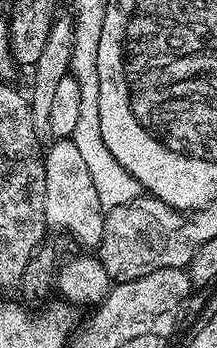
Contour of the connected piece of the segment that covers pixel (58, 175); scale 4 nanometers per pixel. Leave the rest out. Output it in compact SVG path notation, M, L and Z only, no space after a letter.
M55 139L46 150L43 168L45 169L45 217L48 228L55 230L56 227L57 230L72 235L83 246L80 248L98 248L103 232L105 209L101 205L101 201L97 201L97 189L93 186L93 177L89 177L89 169L85 166L77 145L72 139Z

